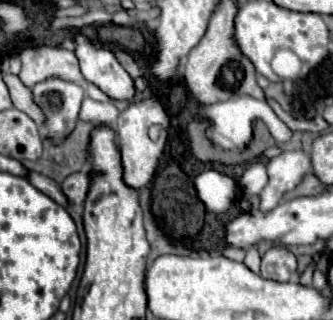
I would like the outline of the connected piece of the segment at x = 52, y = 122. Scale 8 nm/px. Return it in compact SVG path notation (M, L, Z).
M46 78L32 88L34 102L46 114L48 136L54 142L60 142L68 132L72 132L78 110L84 98L82 86L62 80L62 78Z

